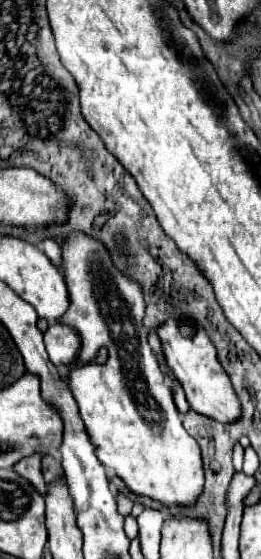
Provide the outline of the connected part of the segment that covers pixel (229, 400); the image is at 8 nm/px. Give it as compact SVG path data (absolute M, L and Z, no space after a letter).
M168 320L166 324L160 326L158 336L164 346L166 362L172 368L172 372L176 374L176 378L180 380L190 408L194 408L196 412L206 414L218 422L236 420L240 416L240 402L232 390L230 378L226 376L226 372L222 370L218 358L216 358L216 350L212 346L212 342L208 340L208 336L188 320L182 320L182 322Z

